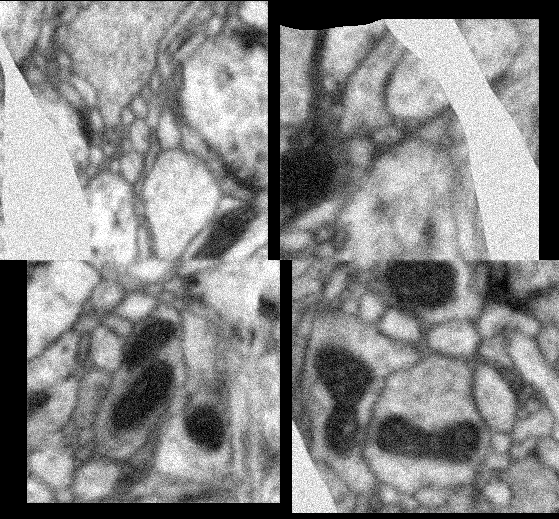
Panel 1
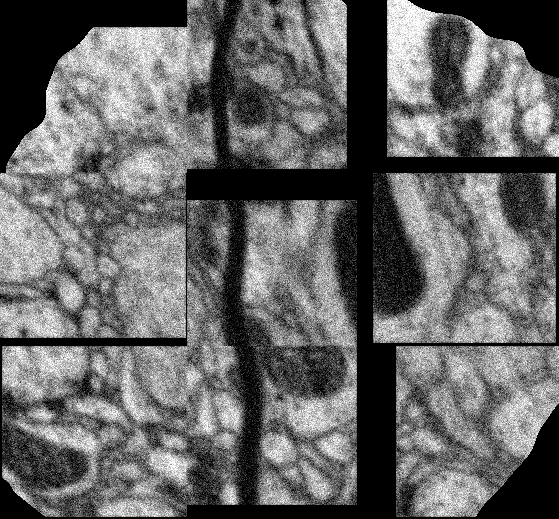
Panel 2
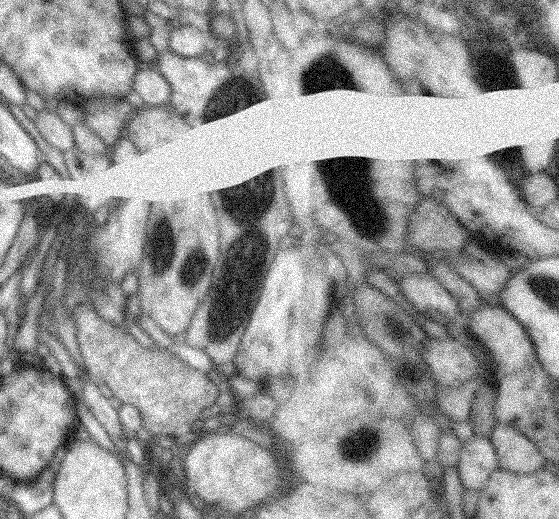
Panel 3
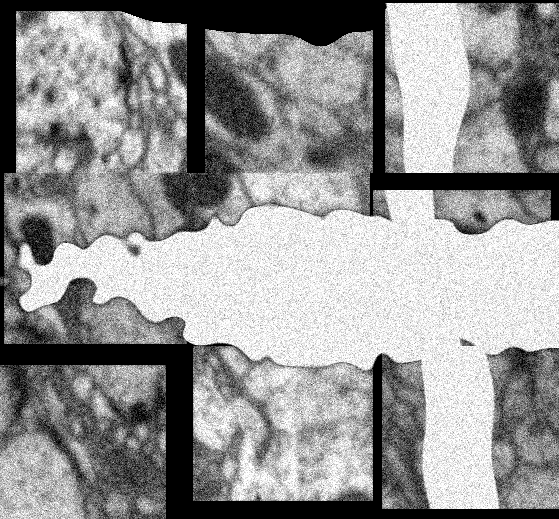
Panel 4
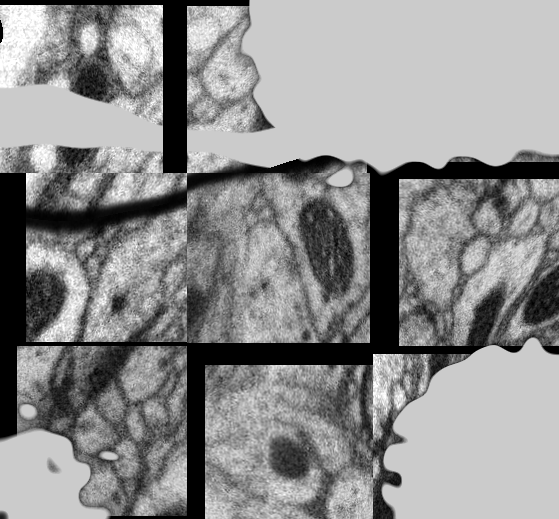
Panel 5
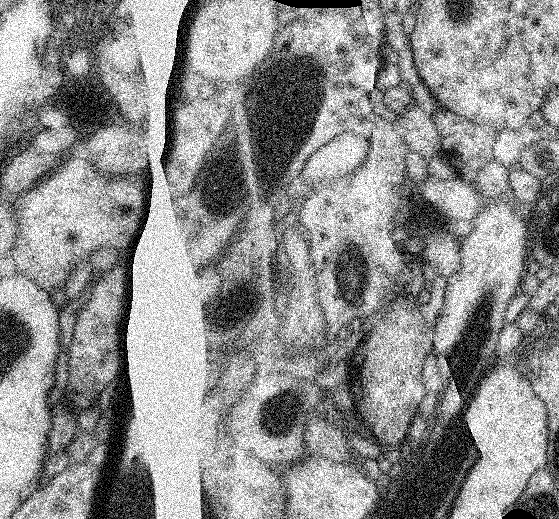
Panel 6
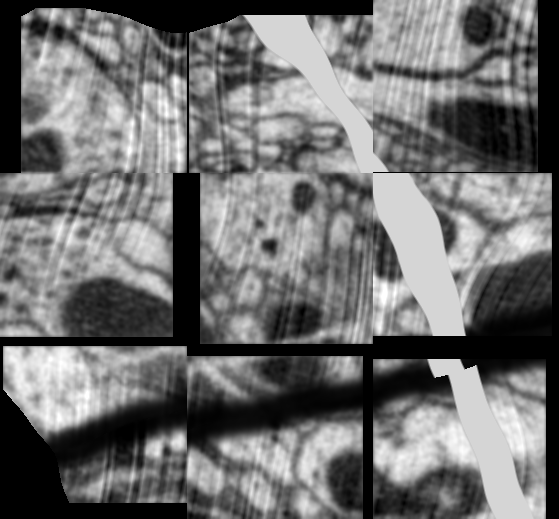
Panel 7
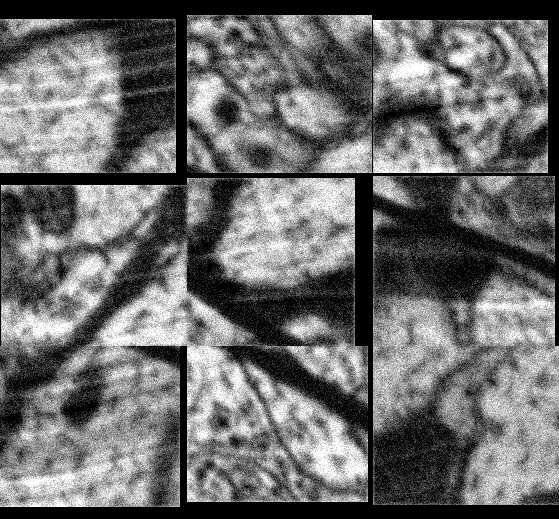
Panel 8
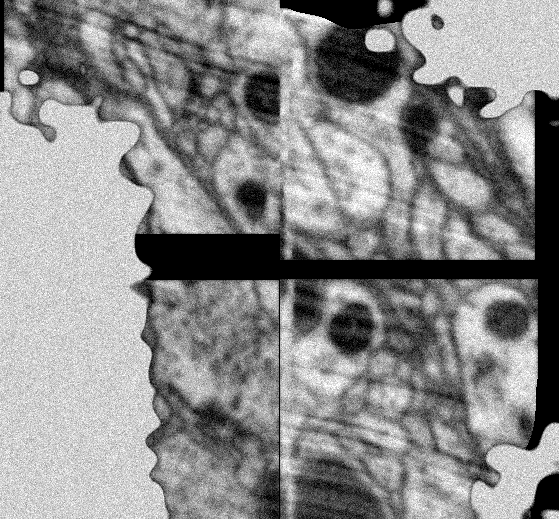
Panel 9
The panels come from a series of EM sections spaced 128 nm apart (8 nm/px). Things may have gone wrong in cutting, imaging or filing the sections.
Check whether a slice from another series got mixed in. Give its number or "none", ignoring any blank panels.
8

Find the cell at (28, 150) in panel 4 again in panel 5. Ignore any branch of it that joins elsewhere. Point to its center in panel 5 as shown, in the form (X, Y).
(548, 187)

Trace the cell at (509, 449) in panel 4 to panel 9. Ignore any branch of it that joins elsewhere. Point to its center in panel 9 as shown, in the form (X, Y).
(387, 470)

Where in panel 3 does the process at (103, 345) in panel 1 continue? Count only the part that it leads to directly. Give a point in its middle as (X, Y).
(451, 364)

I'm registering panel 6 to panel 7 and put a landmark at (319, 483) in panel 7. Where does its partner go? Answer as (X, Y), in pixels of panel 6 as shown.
(6, 313)

